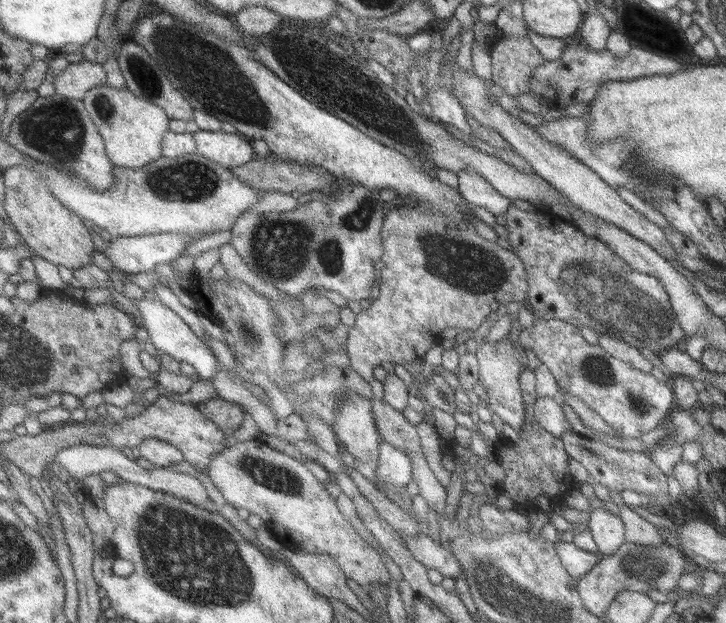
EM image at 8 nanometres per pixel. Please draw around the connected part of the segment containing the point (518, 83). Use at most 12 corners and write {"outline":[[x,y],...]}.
{"outline":[[497,31],[489,43],[491,79],[505,94],[529,91],[546,60],[528,38]]}

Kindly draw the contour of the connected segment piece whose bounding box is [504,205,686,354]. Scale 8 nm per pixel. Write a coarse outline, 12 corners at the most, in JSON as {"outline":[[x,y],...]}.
{"outline":[[505,210],[535,318],[659,354],[685,332],[655,278]]}

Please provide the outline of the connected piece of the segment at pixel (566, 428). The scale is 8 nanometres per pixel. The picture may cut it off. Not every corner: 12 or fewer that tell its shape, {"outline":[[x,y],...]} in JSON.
{"outline":[[536,397],[533,416],[554,437],[570,431],[559,401]]}

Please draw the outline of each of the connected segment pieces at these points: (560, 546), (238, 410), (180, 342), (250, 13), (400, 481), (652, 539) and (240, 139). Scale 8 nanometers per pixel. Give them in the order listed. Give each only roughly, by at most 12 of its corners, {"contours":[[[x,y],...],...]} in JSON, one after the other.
{"contours":[[[553,539],[559,563],[574,579],[589,572],[598,553]],[[221,398],[196,404],[205,417],[213,419],[227,433],[245,422],[239,403]],[[159,300],[139,310],[154,352],[191,364],[213,382],[219,360],[180,315]],[[251,6],[234,15],[242,34],[261,38],[273,32],[283,16]],[[378,443],[377,481],[403,486],[411,480],[405,452]],[[629,507],[618,508],[624,542],[642,546],[664,543],[661,531]],[[239,132],[195,133],[198,153],[229,168],[256,158]]]}

